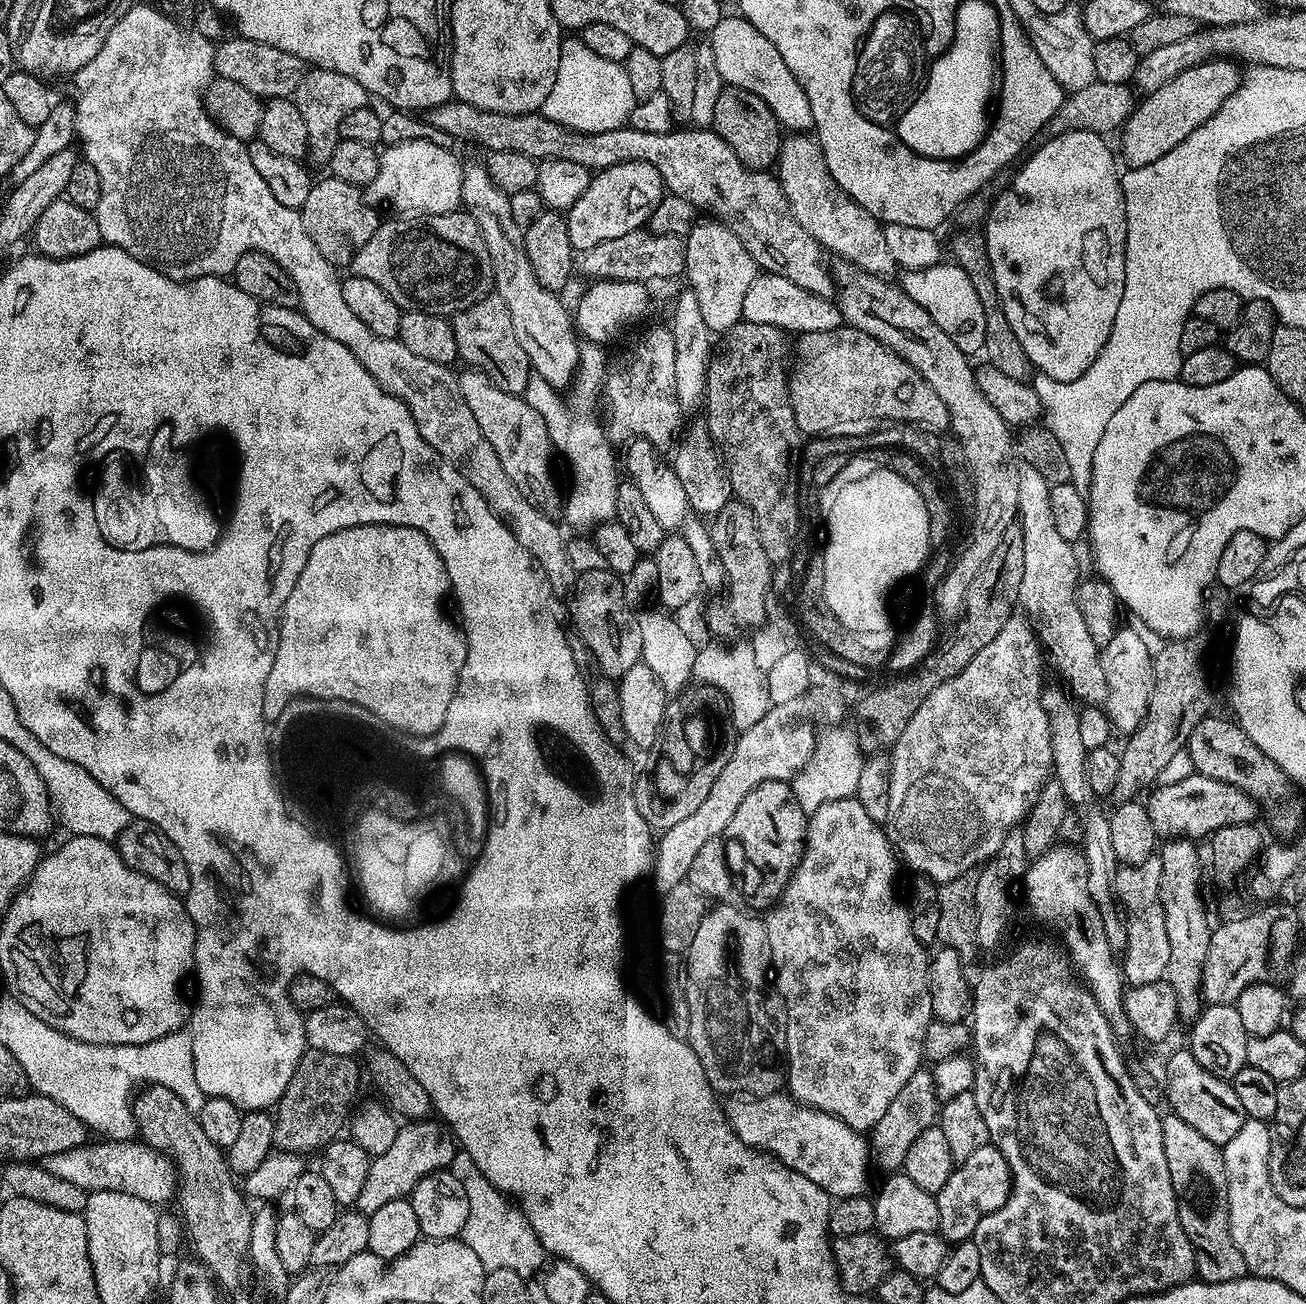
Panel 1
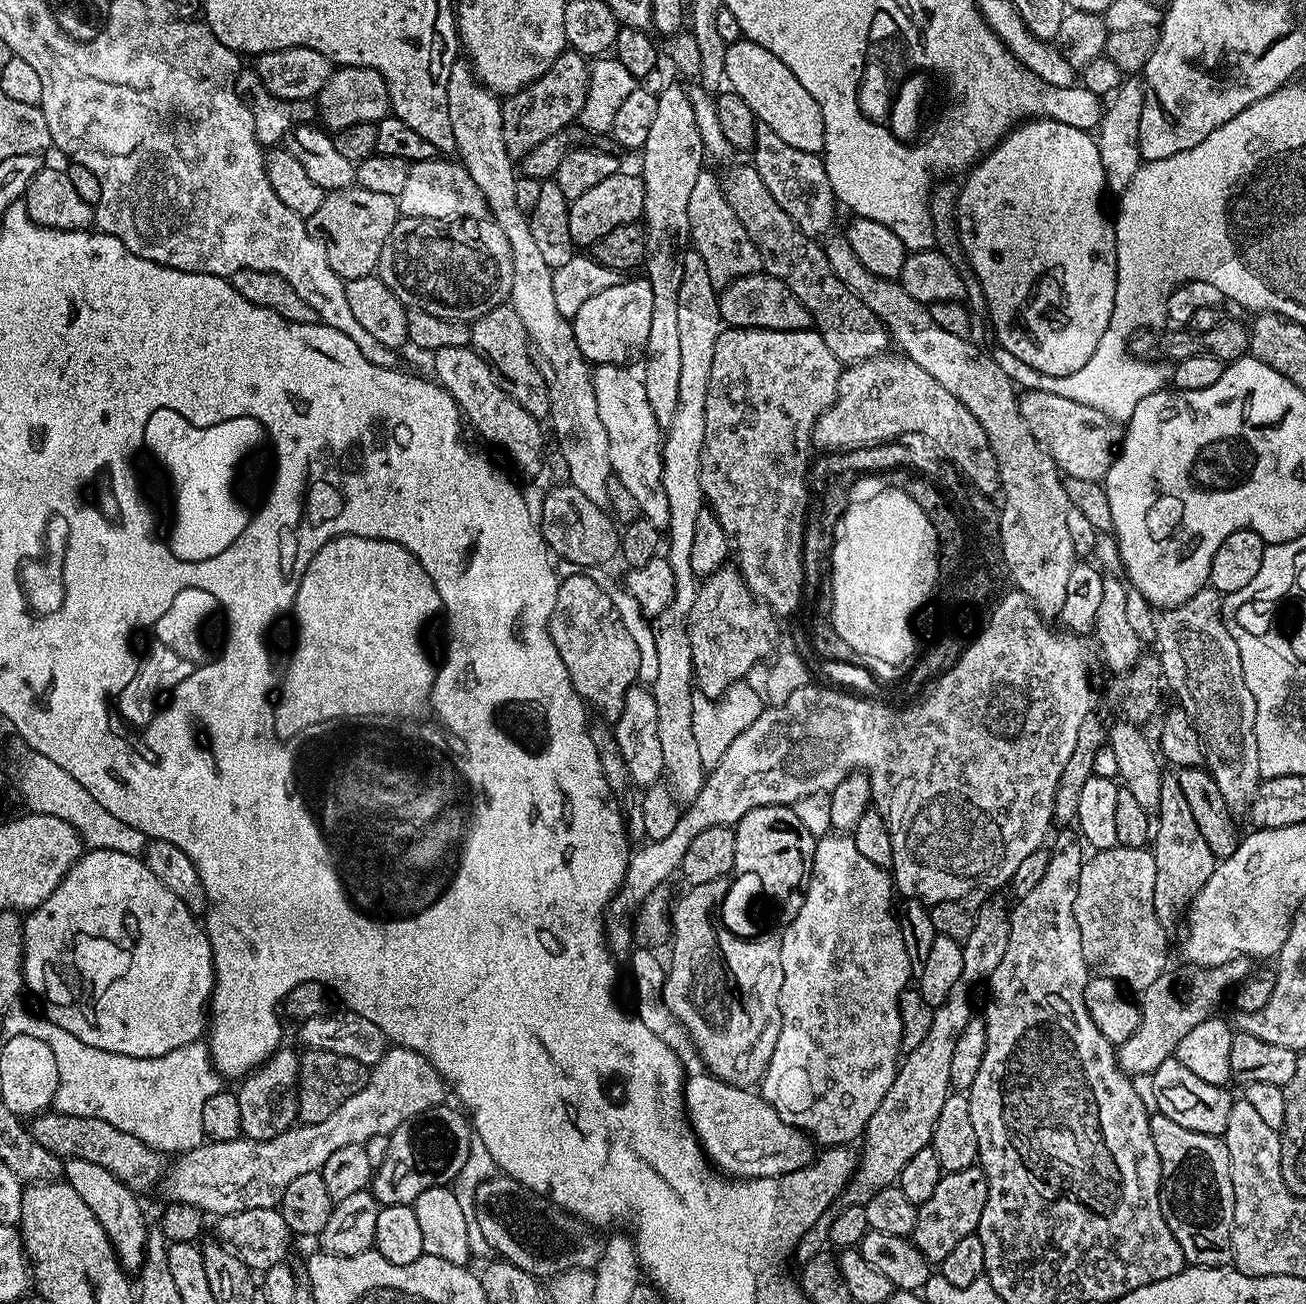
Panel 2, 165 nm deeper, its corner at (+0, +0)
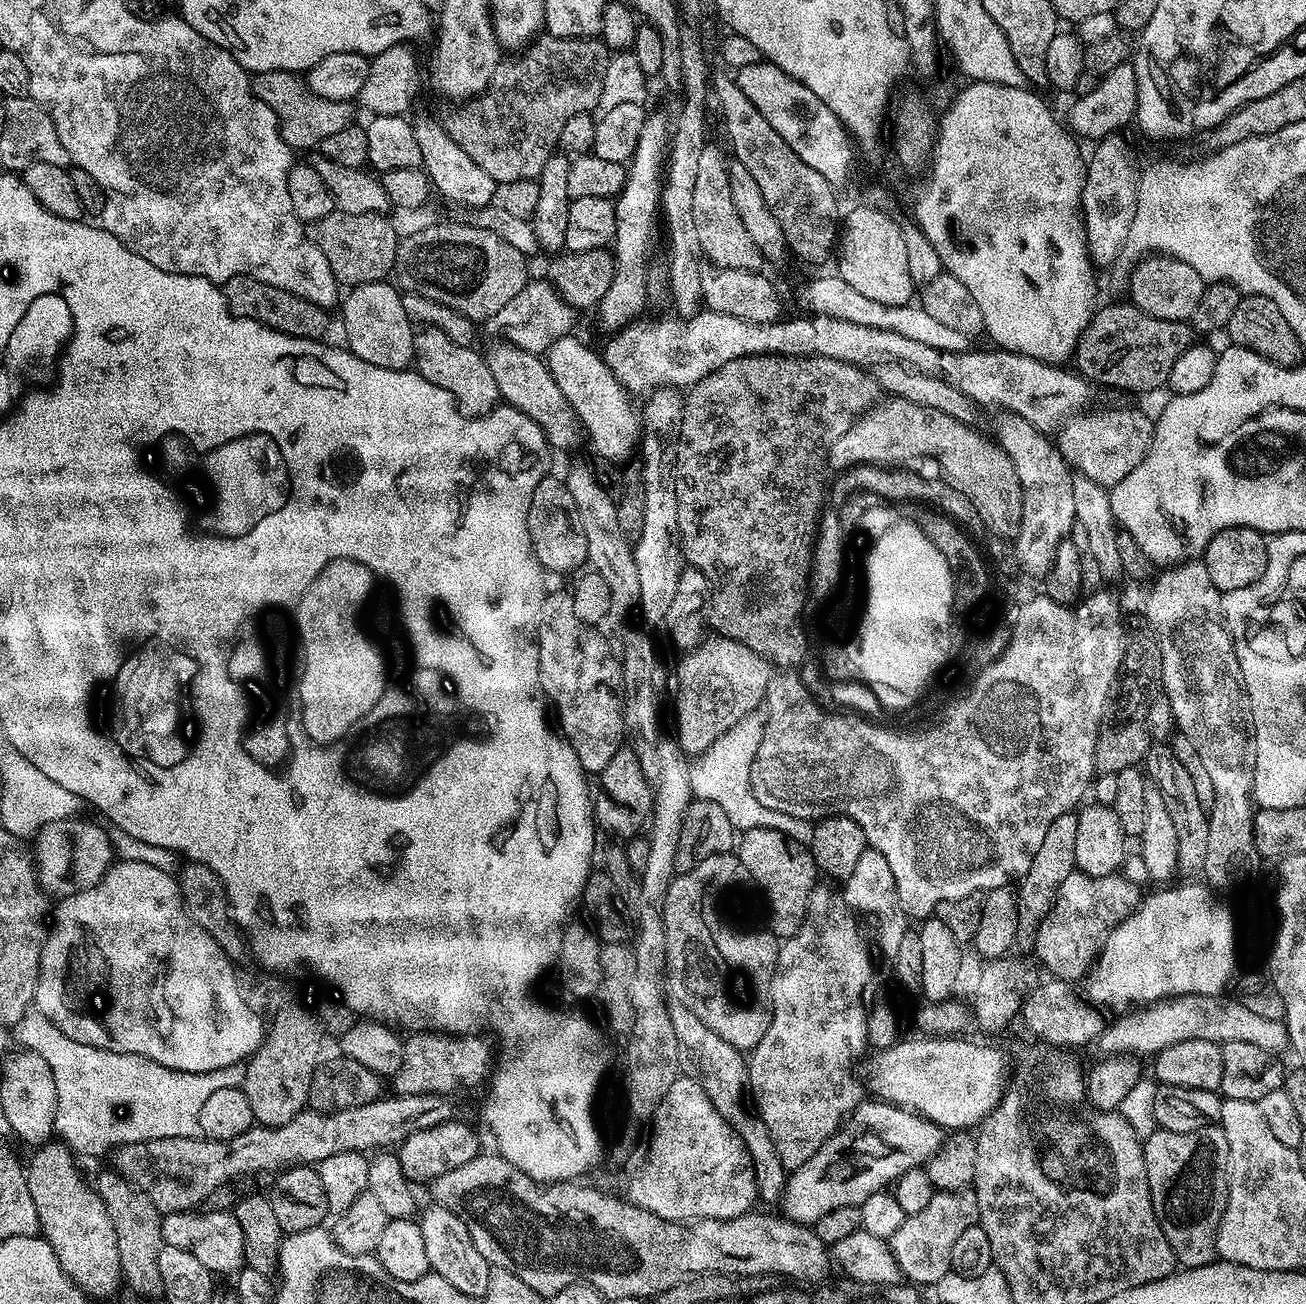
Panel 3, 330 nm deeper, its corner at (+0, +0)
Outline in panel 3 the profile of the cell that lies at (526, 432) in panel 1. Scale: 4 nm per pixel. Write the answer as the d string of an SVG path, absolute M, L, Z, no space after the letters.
M421 327L414 338L414 368L426 382L442 386L454 398L456 411L469 418L485 416L501 403L498 382L490 374L490 366L483 355L476 353L475 347L458 346L451 338L446 338L442 330Z

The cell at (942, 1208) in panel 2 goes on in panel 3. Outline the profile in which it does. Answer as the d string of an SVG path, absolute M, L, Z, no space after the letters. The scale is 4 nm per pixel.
M971 1187L959 1188L956 1192L936 1192L926 1210L905 1216L902 1226L898 1226L887 1241L900 1267L901 1277L916 1286L935 1286L947 1272L952 1271L957 1238L979 1219L978 1198Z

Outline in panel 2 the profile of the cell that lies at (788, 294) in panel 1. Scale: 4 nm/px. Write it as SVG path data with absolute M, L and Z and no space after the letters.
M767 274L742 276L719 293L720 319L734 328L769 328L803 332L813 327L812 316L781 280Z

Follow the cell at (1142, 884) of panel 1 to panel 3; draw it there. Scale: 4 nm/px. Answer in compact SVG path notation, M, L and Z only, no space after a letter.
M1079 870L1066 874L1066 878L1062 878L1062 886L1051 910L1034 929L1037 956L1035 959L1045 969L1048 967L1052 971L1049 973L1055 979L1083 981L1104 939L1136 909L1141 899L1142 892L1139 892L1124 874L1088 876Z

